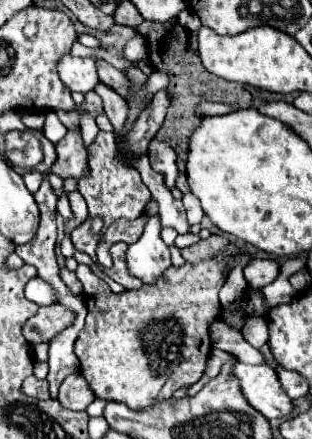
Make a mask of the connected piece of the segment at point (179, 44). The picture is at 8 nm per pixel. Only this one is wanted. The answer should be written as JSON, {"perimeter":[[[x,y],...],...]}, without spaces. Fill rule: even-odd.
{"perimeter":[[[170,19],[166,23],[144,21],[142,25],[136,27],[136,31],[146,41],[150,65],[156,71],[164,71],[170,77],[170,83],[166,87],[166,93],[170,97],[170,107],[168,107],[168,115],[166,115],[160,131],[156,133],[156,139],[168,143],[176,151],[178,167],[180,167],[180,171],[184,171],[186,139],[198,127],[198,121],[200,121],[200,115],[194,113],[196,103],[200,99],[208,99],[208,101],[220,101],[220,103],[234,103],[240,109],[246,109],[246,107],[252,107],[252,95],[242,83],[230,83],[226,79],[214,77],[210,71],[206,71],[200,57],[190,47],[190,31],[184,29],[176,19]]]}

